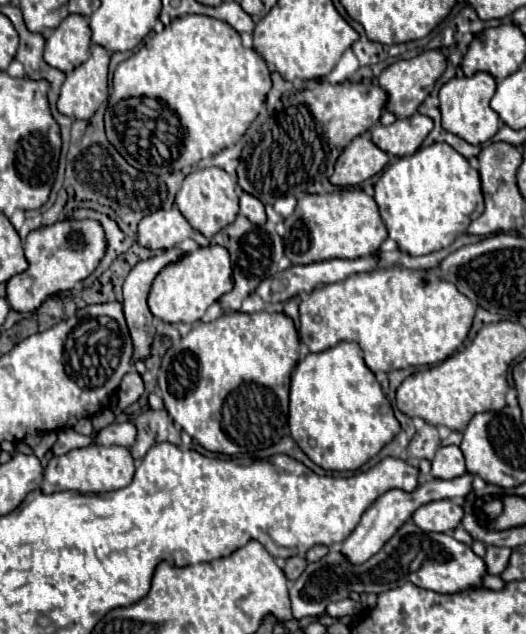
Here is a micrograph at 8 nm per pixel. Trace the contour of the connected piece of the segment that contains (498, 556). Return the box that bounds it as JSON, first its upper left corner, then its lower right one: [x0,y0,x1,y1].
[485,546,509,574]

